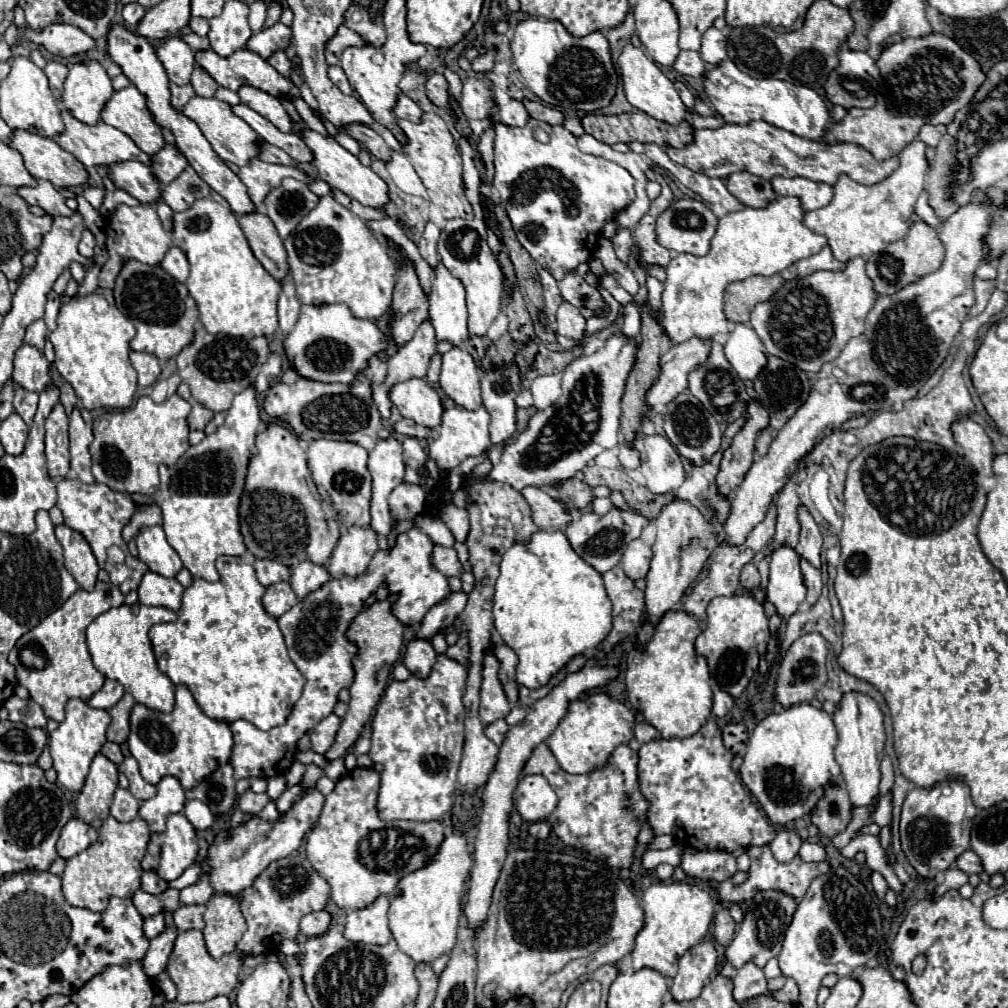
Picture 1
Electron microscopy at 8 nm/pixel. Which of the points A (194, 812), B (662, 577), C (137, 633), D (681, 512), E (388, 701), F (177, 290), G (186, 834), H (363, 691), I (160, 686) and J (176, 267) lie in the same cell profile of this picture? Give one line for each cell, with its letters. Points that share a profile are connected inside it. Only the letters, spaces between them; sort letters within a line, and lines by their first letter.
A
B D
C I
E
F
G
H
J

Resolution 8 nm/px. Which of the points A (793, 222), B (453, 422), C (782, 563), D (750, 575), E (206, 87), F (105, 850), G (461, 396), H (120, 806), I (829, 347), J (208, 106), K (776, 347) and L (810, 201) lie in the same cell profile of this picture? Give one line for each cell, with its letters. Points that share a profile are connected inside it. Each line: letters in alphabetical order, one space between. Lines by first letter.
A
B
C
D
E
F
G
H
I K
J
L

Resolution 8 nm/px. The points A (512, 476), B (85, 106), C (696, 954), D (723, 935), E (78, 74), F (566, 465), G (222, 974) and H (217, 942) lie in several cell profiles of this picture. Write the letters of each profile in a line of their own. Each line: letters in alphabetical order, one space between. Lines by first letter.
A F
B E
C
D
G
H

